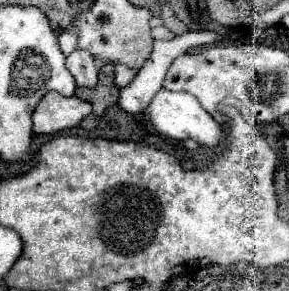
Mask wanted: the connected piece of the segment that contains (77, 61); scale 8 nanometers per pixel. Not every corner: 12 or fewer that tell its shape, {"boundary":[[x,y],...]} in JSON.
{"boundary":[[73,51],[65,65],[79,87],[95,87],[99,69],[87,51]]}

